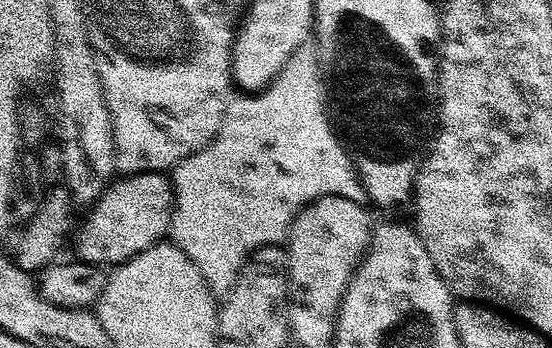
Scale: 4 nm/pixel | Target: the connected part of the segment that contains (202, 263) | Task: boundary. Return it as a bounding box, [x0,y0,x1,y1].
[170,44,365,296]

